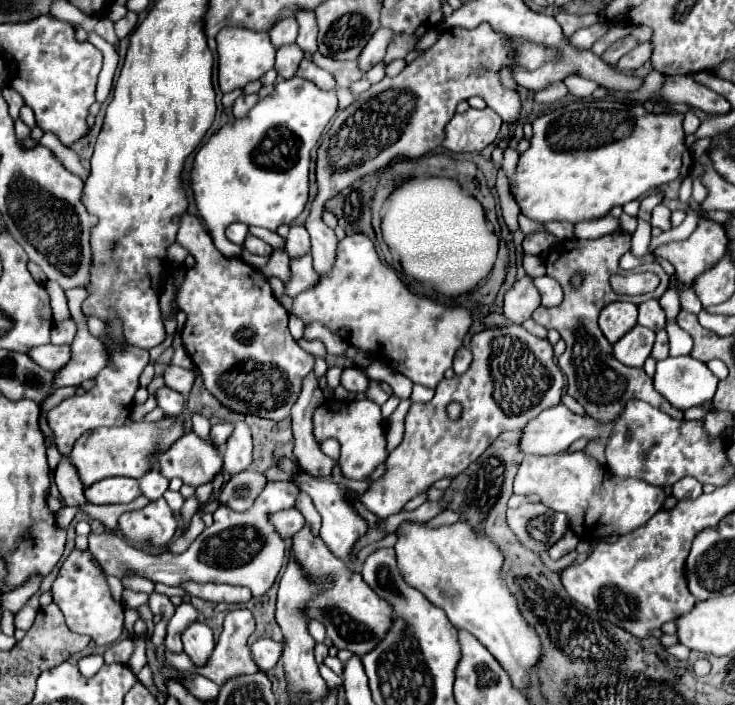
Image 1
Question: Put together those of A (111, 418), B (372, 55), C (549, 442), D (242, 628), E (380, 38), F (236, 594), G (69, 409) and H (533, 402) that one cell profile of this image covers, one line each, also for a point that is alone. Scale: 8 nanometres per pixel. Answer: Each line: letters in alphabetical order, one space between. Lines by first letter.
A G
B E
C
D
F
H

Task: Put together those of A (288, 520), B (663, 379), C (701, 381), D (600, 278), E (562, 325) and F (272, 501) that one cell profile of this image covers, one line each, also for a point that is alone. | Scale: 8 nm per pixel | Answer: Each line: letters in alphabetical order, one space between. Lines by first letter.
A
B C
D E
F

